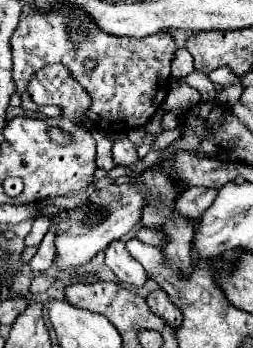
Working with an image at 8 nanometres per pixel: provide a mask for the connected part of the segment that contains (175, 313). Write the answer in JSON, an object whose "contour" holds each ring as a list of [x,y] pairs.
{"contour":[[[159,290],[159,292],[151,292],[149,296],[147,296],[147,306],[151,306],[151,312],[155,312],[155,316],[161,316],[165,322],[167,322],[167,326],[171,326],[171,328],[179,328],[179,324],[181,324],[181,314],[179,314],[179,310],[173,306],[173,302],[169,300],[169,296],[167,296],[167,292],[165,290]]]}

